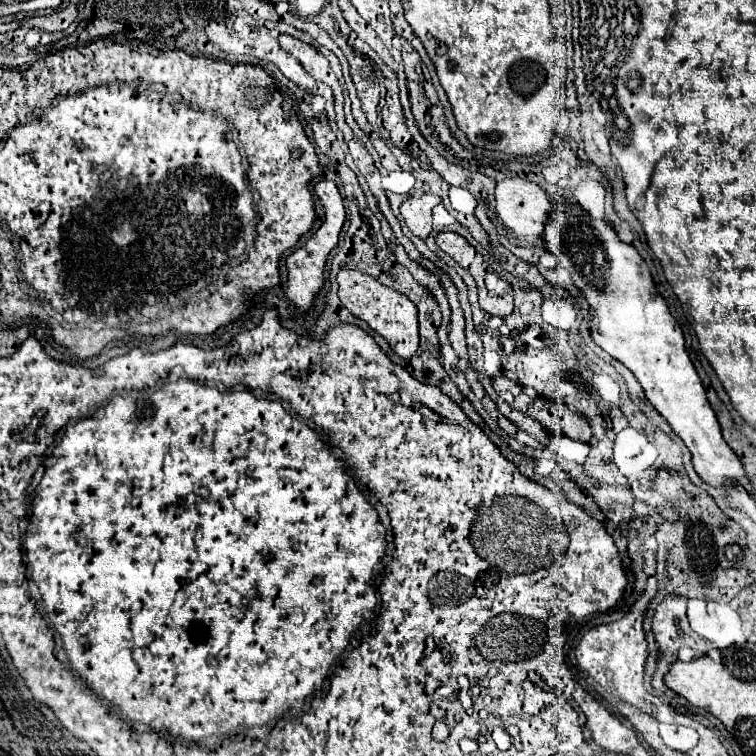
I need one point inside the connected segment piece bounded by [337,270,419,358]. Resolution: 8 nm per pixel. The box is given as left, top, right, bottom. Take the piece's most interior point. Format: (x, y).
(389, 313)

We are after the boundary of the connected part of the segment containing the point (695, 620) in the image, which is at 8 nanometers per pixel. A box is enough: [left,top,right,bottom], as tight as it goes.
[685,598,745,648]

